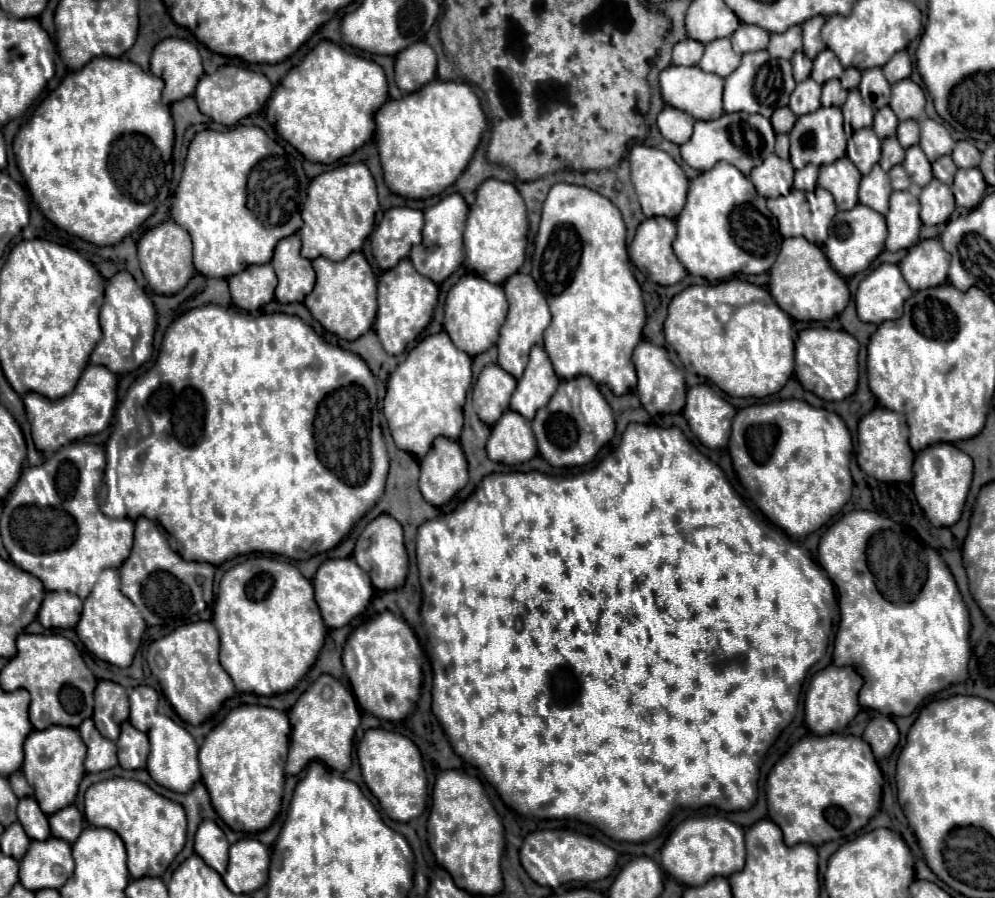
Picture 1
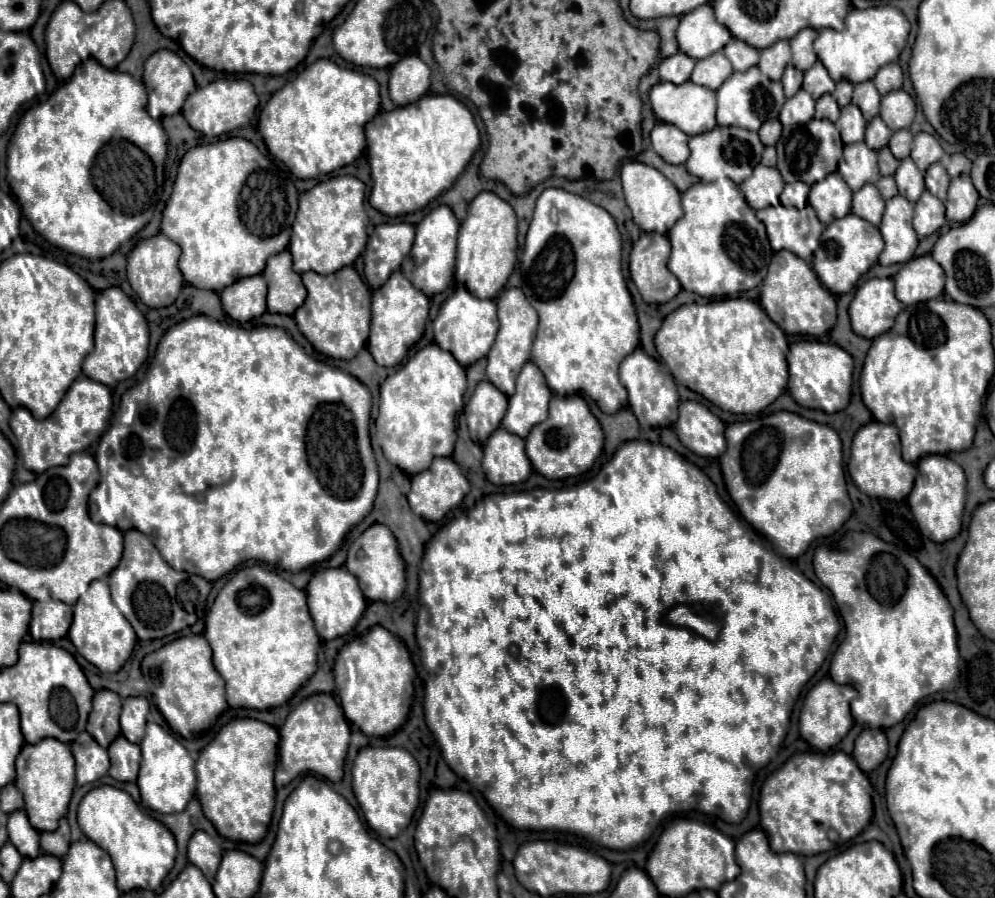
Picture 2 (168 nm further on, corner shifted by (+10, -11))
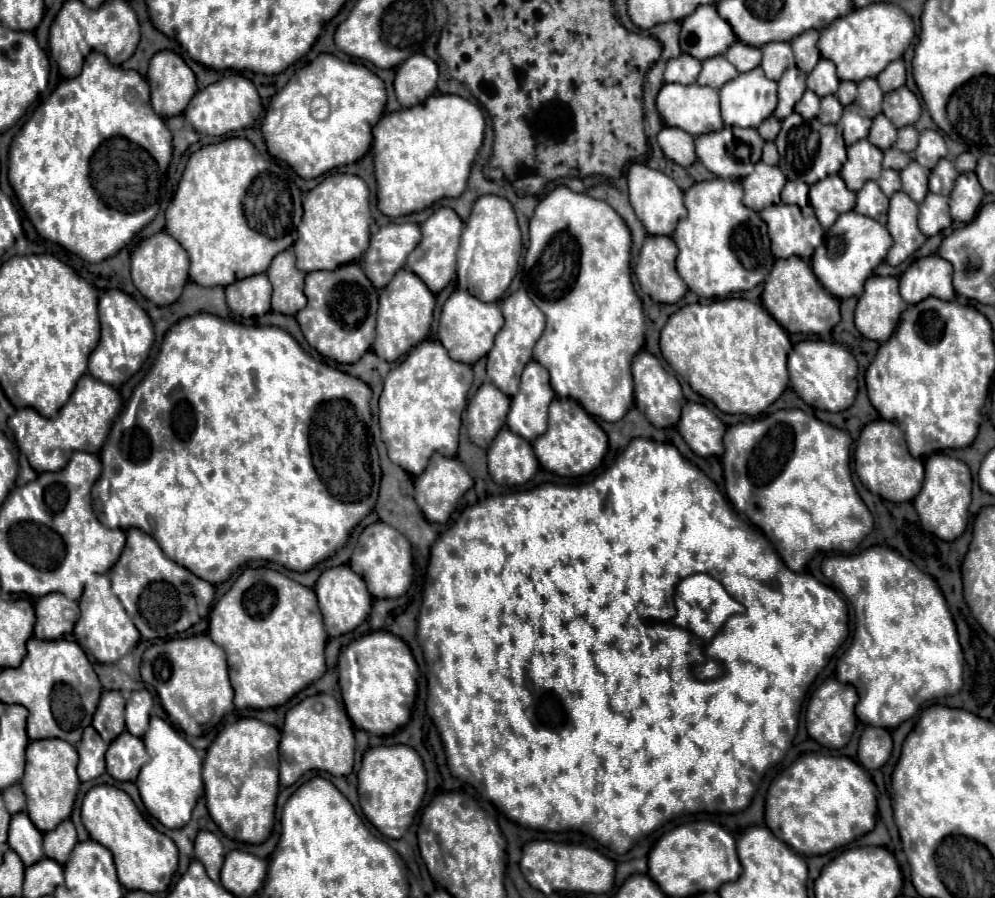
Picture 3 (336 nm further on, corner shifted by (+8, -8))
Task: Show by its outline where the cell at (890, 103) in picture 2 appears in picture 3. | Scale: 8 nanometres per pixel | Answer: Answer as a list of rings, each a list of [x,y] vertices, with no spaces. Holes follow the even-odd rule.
[[[901,87],[885,95],[883,113],[885,117],[889,117],[889,121],[893,121],[895,127],[905,127],[913,125],[919,119],[921,105],[919,99],[907,87]]]

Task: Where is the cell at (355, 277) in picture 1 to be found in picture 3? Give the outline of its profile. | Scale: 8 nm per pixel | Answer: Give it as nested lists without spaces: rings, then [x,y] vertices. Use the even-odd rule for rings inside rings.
[[[349,263],[333,271],[313,271],[305,277],[305,295],[309,299],[307,307],[295,317],[307,343],[337,363],[359,361],[371,349],[377,315],[377,289],[365,277],[363,269],[357,263]]]

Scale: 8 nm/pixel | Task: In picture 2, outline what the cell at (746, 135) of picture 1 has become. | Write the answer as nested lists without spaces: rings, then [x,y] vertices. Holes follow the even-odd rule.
[[[717,126],[711,132],[691,136],[689,150],[691,150],[691,156],[689,156],[685,166],[691,174],[701,178],[703,182],[711,182],[711,180],[717,180],[721,176],[727,176],[735,184],[741,184],[743,180],[747,180],[751,176],[753,168],[759,164],[763,144],[761,144],[757,132],[749,132],[743,128],[731,128],[731,126],[729,128]]]

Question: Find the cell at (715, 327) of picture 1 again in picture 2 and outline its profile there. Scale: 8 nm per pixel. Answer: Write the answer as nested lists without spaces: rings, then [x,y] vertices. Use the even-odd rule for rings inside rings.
[[[727,298],[709,304],[685,304],[673,310],[655,336],[661,360],[673,378],[689,390],[701,394],[711,404],[733,414],[757,414],[777,400],[787,386],[787,338],[785,332],[753,300]]]

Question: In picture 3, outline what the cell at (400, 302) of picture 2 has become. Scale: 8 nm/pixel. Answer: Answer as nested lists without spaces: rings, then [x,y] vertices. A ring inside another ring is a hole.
[[[399,269],[393,281],[379,291],[379,313],[377,313],[377,337],[373,343],[373,351],[379,359],[395,363],[401,359],[411,347],[421,343],[433,321],[435,295],[427,289],[427,285],[409,269]]]

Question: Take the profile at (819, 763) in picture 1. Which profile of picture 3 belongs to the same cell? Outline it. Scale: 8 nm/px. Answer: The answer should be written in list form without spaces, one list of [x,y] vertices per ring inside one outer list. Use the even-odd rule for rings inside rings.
[[[824,752],[802,754],[769,785],[765,823],[773,835],[801,855],[825,855],[875,827],[877,801],[871,775],[851,757]]]

